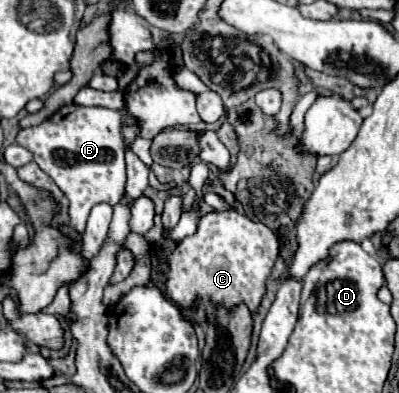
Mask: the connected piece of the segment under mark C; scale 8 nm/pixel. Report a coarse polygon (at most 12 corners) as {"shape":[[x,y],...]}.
{"shape":[[237,211],[209,213],[169,257],[181,307],[265,293],[277,237]]}

